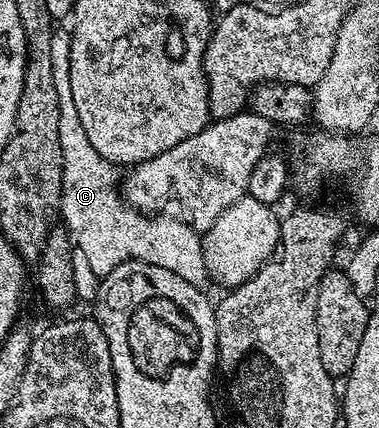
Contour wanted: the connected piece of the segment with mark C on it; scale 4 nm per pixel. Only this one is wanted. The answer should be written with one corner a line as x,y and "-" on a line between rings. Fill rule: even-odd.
57,29
52,35
50,56
54,60
54,88
58,90
60,105
58,132
64,161
58,214
64,217
62,225
68,231
68,237
72,239
75,249
86,255
90,272
94,272
98,280
106,277
118,264
134,261
166,268
166,272
174,272
182,276
182,280
203,287
209,277
201,235
179,217
156,218
160,216
133,210
118,193
117,167
98,156
90,140
86,140
86,132
82,132
82,124
70,96
69,48
69,31

